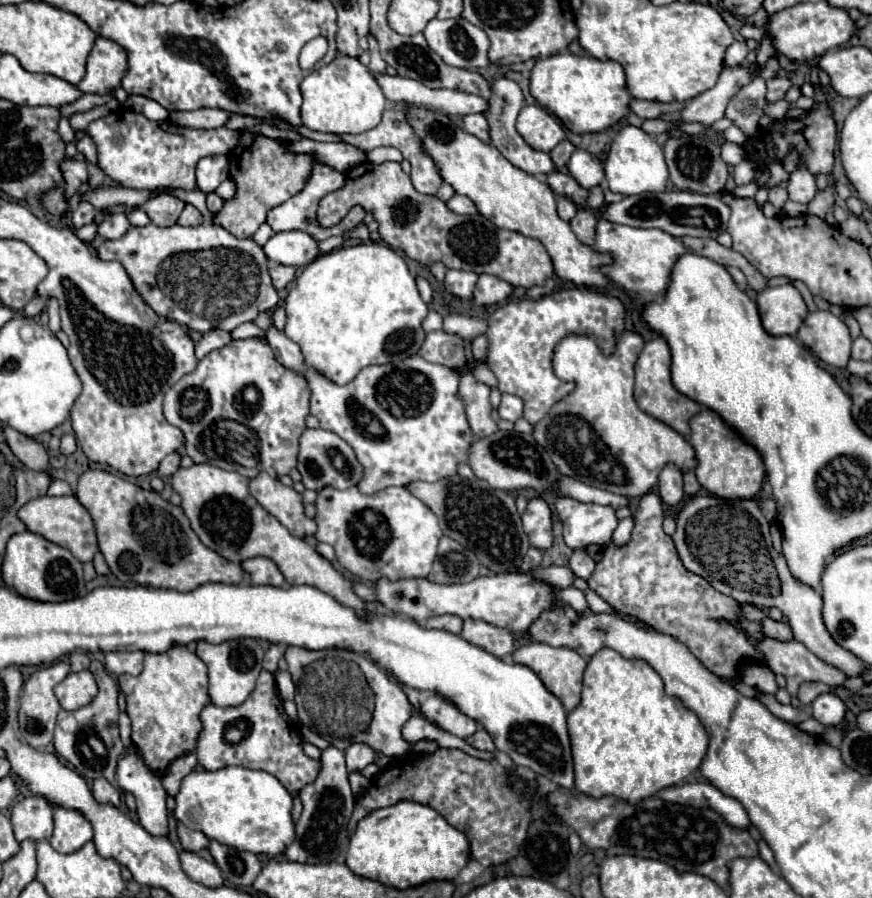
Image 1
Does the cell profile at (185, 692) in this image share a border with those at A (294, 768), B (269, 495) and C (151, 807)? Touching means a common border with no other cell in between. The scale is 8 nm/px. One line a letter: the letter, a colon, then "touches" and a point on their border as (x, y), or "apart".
A: touches (202, 725)
B: apart
C: touches (144, 761)

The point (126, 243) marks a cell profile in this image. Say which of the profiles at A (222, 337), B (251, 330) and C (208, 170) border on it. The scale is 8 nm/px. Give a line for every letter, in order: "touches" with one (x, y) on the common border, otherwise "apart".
A: touches (219, 329)
B: touches (241, 324)
C: apart

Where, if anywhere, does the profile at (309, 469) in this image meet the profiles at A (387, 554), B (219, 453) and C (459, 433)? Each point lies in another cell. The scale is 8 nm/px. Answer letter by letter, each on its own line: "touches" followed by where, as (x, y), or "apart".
A: touches (336, 487)
B: touches (298, 446)
C: touches (349, 447)

